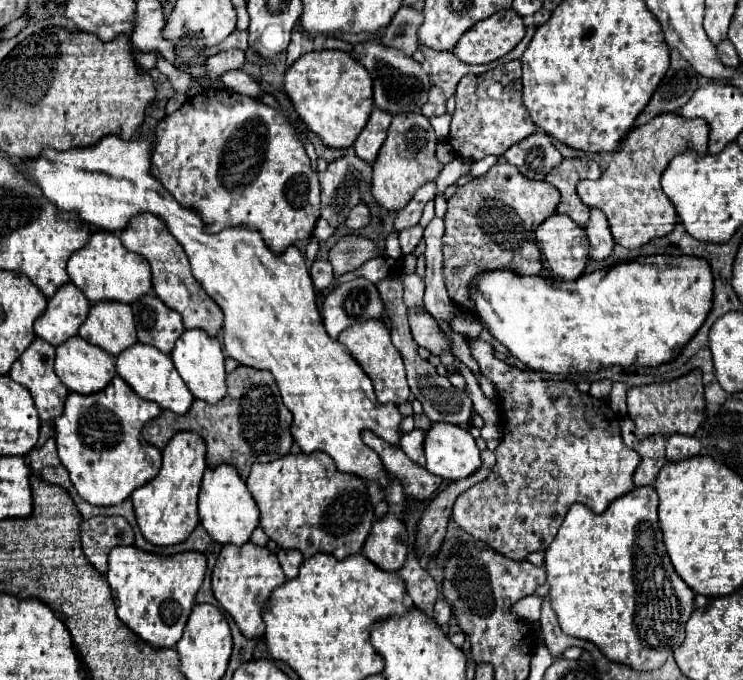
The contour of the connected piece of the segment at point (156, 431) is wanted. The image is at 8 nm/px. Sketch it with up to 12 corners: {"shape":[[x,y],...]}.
{"shape":[[238,365],[216,405],[162,411],[142,435],[164,449],[194,431],[208,467],[288,455],[292,413],[268,371]]}

